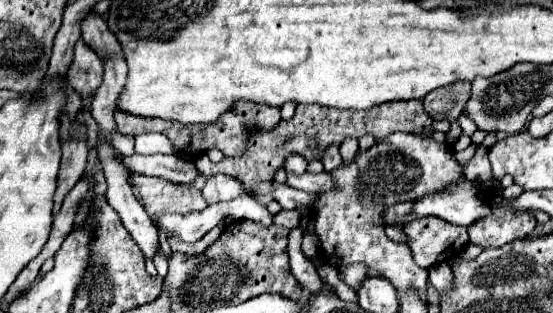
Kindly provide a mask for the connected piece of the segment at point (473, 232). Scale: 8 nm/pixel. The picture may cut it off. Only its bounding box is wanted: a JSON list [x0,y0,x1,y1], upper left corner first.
[470,203,536,248]

